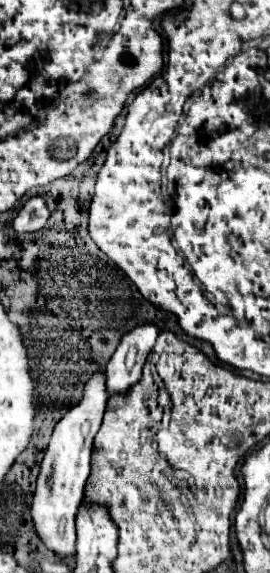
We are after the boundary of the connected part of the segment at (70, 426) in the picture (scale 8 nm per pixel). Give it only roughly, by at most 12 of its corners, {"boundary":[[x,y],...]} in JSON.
{"boundary":[[92,374],[56,424],[32,522],[58,556],[76,554],[74,516],[106,410]]}

